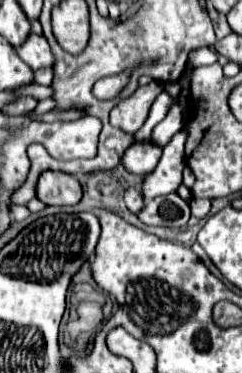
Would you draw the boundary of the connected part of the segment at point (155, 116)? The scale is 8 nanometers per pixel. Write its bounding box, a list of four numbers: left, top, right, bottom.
[134,92,172,140]

